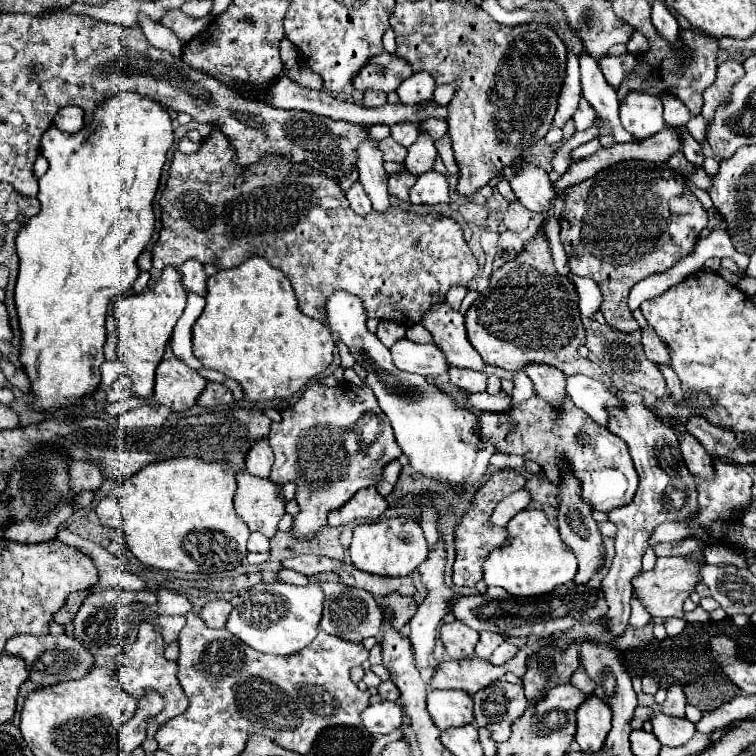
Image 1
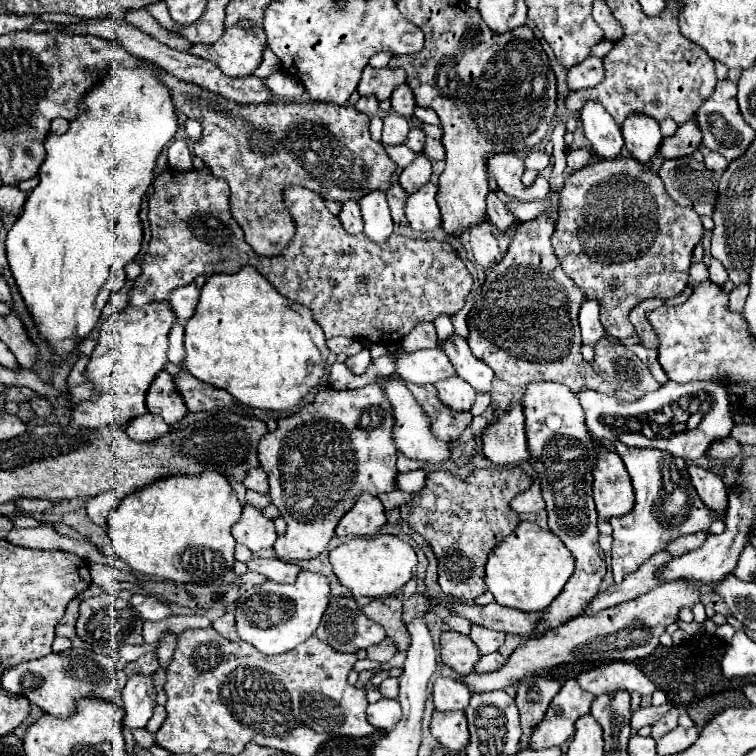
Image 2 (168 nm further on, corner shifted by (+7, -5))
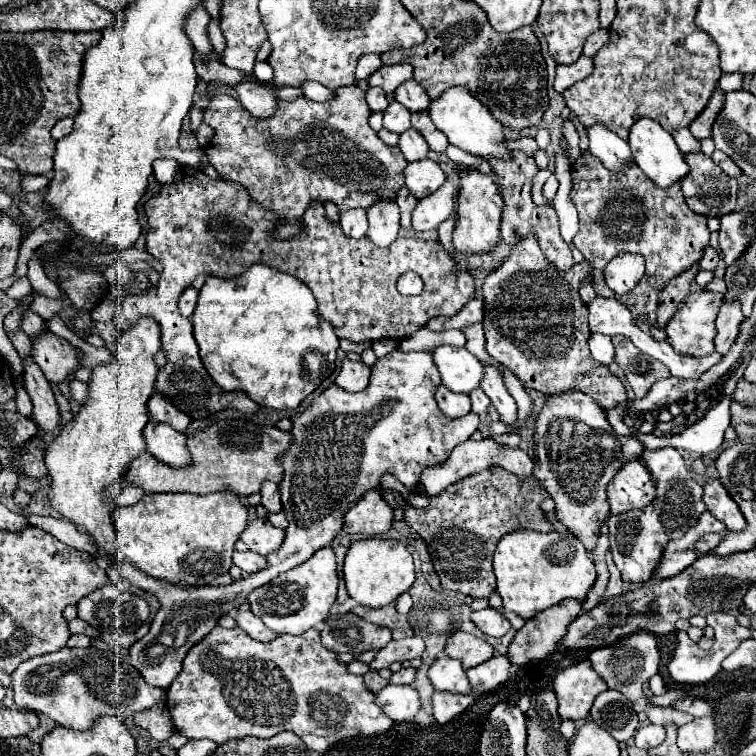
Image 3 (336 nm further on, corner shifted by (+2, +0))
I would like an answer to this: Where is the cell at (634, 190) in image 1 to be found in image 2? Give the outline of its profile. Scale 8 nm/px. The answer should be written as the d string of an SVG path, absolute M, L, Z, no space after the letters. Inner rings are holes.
M620 156L616 160L602 158L600 162L592 162L566 174L564 188L560 192L560 218L556 232L552 234L552 246L564 274L570 276L588 298L596 298L600 302L600 320L604 330L610 336L624 340L634 332L628 314L636 304L654 296L672 298L684 290L692 250L700 242L702 232L700 216L692 208L676 204L664 190L660 176L654 174L648 164Z

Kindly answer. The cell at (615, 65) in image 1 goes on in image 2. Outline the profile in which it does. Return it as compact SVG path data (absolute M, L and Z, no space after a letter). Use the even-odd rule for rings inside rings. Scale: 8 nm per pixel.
M590 56L584 62L576 64L568 72L568 84L572 90L584 90L584 88L594 88L604 80L604 62L602 58Z

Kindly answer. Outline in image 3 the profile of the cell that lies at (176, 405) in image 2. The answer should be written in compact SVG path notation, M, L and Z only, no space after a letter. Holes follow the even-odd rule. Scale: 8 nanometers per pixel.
M155 393L149 403L147 403L147 409L149 409L149 415L151 415L151 421L155 423L167 423L171 425L175 431L185 431L187 425L189 425L189 417L179 411L177 407L173 407L163 395Z

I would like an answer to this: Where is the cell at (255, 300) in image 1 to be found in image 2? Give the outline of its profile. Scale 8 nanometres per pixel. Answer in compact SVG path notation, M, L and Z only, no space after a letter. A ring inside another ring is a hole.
M244 266L236 274L212 274L200 294L196 314L186 324L184 368L198 380L230 392L236 402L262 410L288 410L318 384L324 374L328 346L322 328L312 320L308 308L290 304L256 268Z

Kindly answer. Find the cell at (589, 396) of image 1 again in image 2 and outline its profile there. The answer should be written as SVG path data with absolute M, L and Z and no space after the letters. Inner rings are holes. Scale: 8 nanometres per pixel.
M666 382L656 392L646 394L636 402L620 400L618 396L598 394L590 388L578 392L580 406L586 416L586 426L600 442L620 440L632 448L660 448L684 460L698 460L718 438L730 434L734 420L726 388L718 382Z

